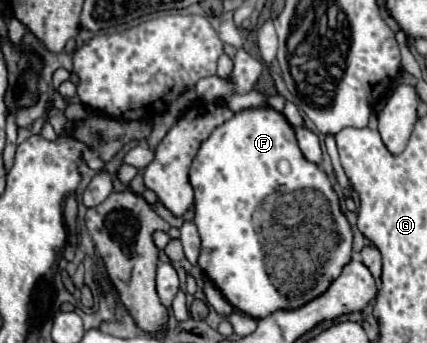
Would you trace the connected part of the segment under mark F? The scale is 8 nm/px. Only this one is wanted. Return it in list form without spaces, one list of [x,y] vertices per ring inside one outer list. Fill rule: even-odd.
[[[270,106],[240,110],[218,126],[202,142],[190,166],[190,184],[194,188],[194,224],[202,238],[198,266],[236,310],[252,318],[264,318],[280,308],[298,308],[310,302],[350,262],[352,230],[340,212],[328,176],[302,156],[294,128],[282,112]],[[284,188],[288,188],[288,196],[282,196]]]

